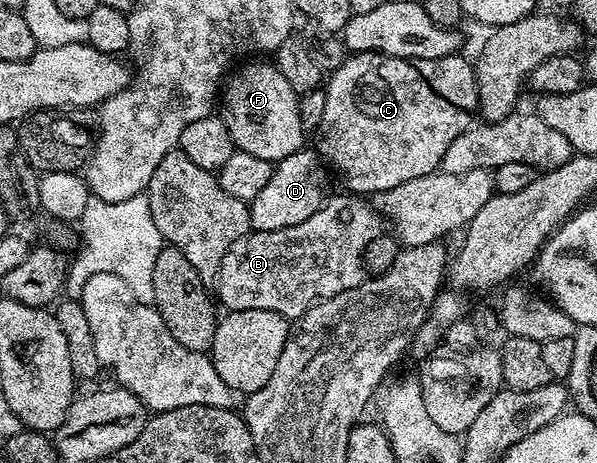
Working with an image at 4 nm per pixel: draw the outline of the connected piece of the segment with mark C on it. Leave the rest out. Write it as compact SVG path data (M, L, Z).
M355 52L347 55L335 72L329 73L324 91L326 105L316 129L316 151L334 172L338 171L339 178L354 194L387 192L392 186L400 186L400 182L439 171L448 146L475 123L480 108L474 65L462 54L435 60L408 60L405 56L383 56L380 52Z

